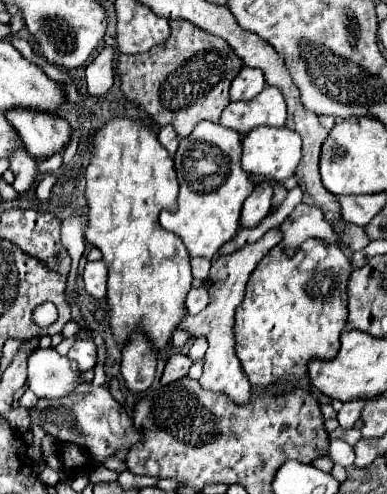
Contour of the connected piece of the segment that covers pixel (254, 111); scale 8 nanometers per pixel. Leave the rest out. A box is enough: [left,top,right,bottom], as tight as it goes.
[220,85,286,135]

